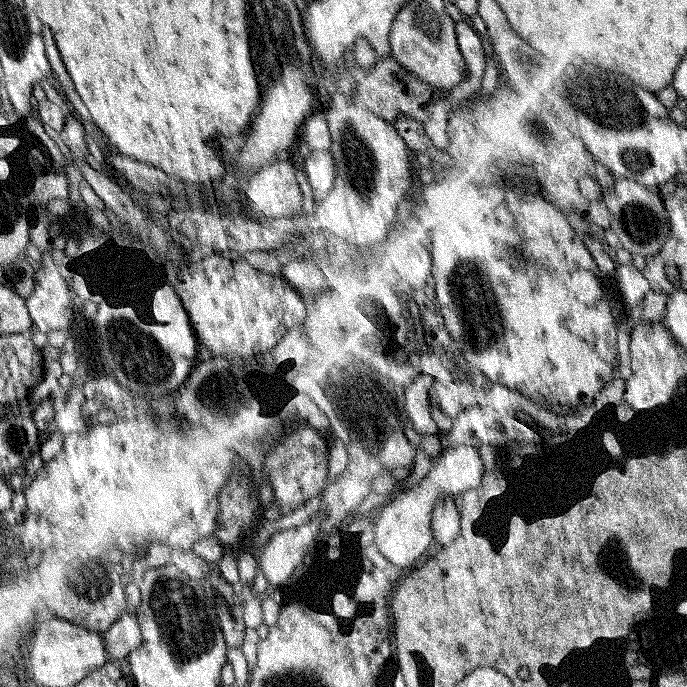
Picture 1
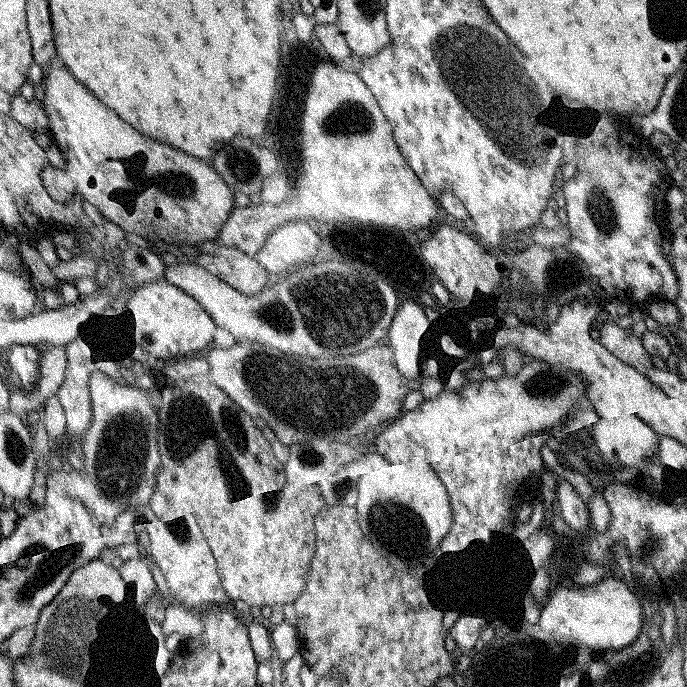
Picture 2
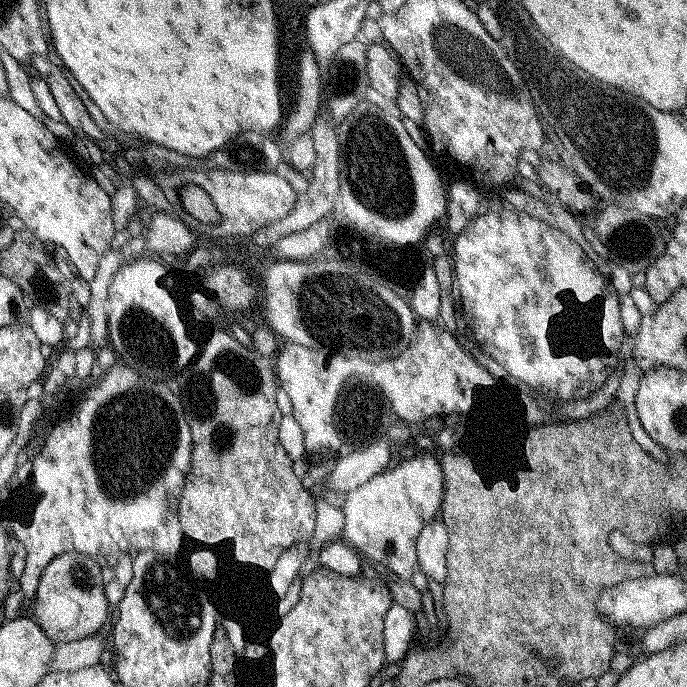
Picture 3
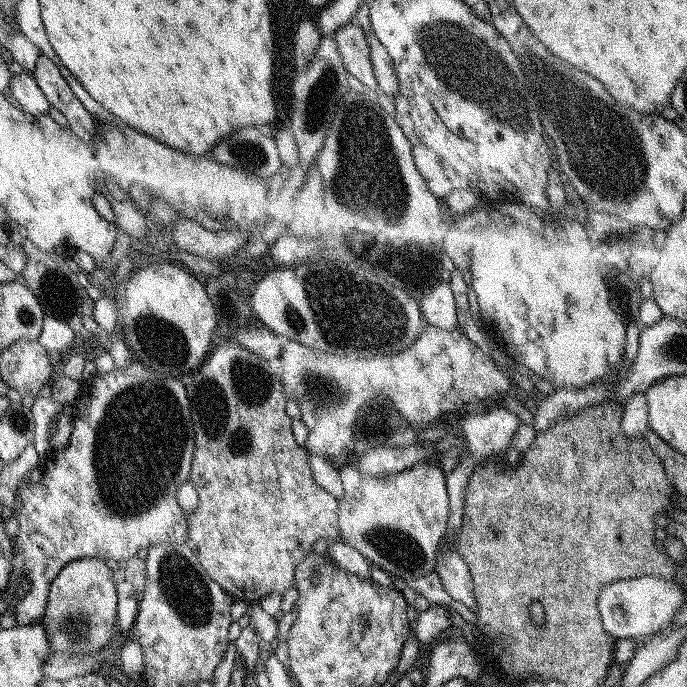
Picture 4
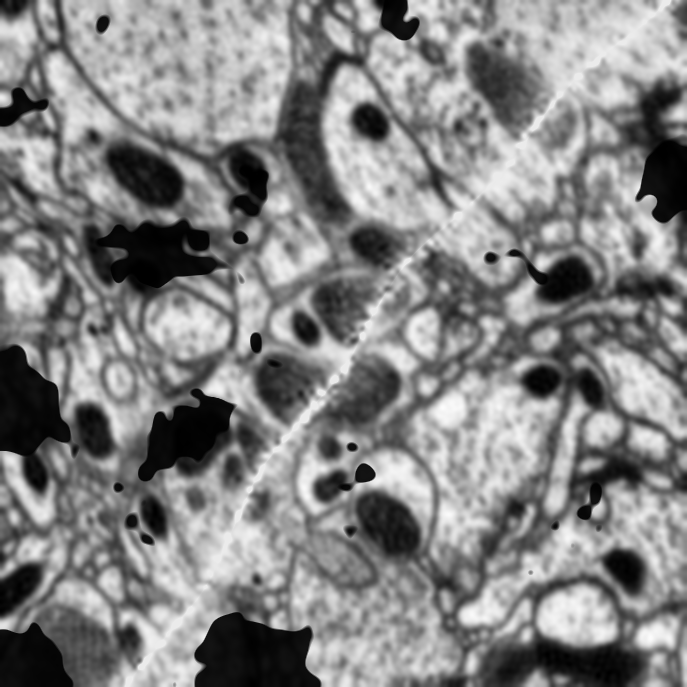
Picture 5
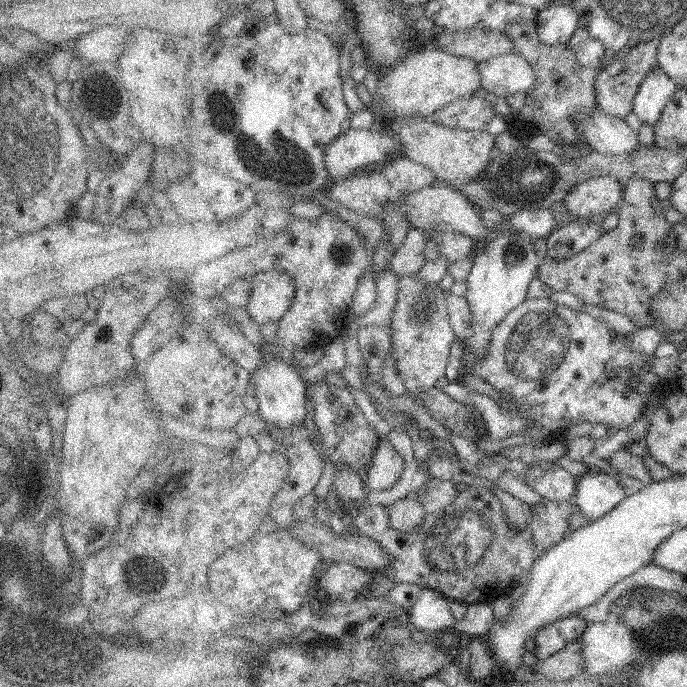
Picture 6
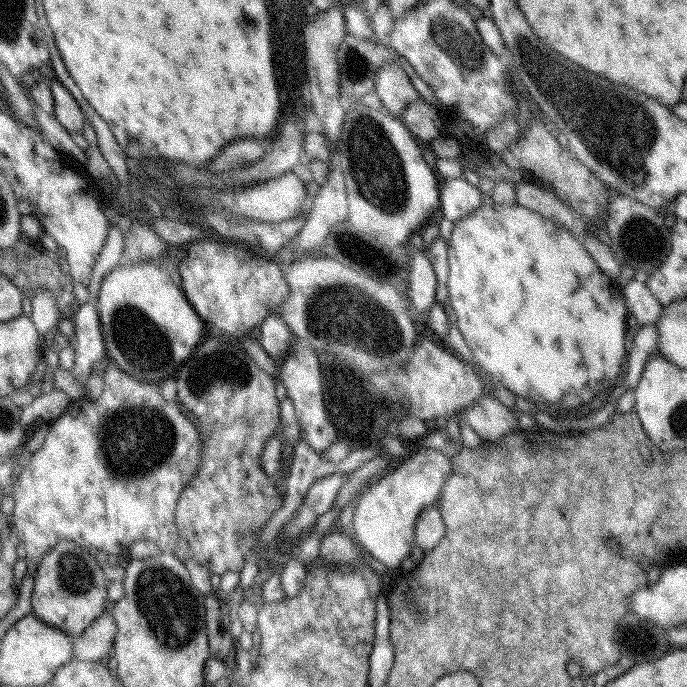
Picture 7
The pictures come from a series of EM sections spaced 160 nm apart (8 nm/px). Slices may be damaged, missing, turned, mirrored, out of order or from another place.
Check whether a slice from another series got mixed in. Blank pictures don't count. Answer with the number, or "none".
6

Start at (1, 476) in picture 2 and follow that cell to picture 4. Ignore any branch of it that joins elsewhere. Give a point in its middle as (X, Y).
(16, 430)

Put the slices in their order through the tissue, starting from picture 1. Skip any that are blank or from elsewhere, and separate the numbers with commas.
1, 7, 3, 4, 2, 5

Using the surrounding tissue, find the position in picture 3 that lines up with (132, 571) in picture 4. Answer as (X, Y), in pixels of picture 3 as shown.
(123, 569)

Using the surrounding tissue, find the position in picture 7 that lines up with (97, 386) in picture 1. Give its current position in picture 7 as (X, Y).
(89, 371)

